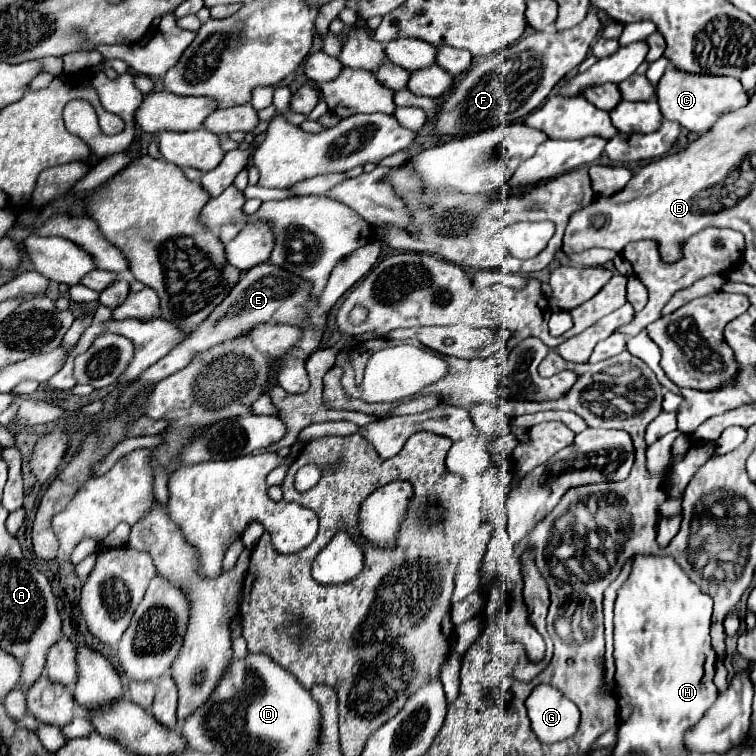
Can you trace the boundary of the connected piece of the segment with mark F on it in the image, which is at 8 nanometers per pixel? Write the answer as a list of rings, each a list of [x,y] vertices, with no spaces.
[[[591,5],[587,17],[567,31],[533,33],[495,55],[481,57],[481,61],[473,63],[469,73],[465,73],[465,77],[455,85],[451,95],[443,99],[435,119],[435,133],[465,137],[469,133],[523,119],[537,109],[551,89],[587,57],[599,31],[601,21],[597,17],[597,7]]]

